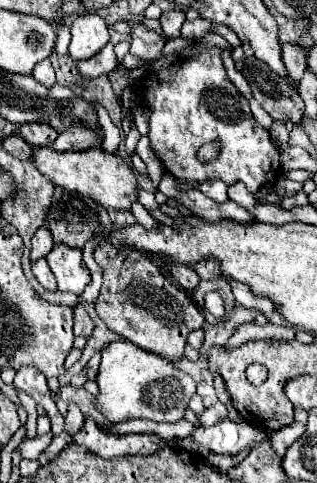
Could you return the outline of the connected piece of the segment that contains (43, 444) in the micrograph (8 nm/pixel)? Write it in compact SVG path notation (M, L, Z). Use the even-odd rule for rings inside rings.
M51 433L43 435L43 437L35 437L35 439L25 437L25 439L19 443L17 451L19 451L19 455L21 455L23 459L37 459L39 453L43 453L43 449L47 449L47 445L51 443L52 439L53 435L51 435Z

